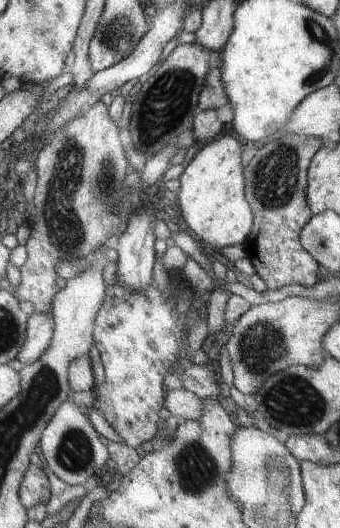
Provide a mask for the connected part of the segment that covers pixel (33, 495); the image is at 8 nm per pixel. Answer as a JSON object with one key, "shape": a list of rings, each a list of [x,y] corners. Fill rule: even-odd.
{"shape":[[[31,464],[25,474],[25,480],[21,484],[21,502],[29,510],[43,502],[49,504],[51,498],[53,498],[53,486],[47,476],[47,470],[41,470],[39,466]]]}

